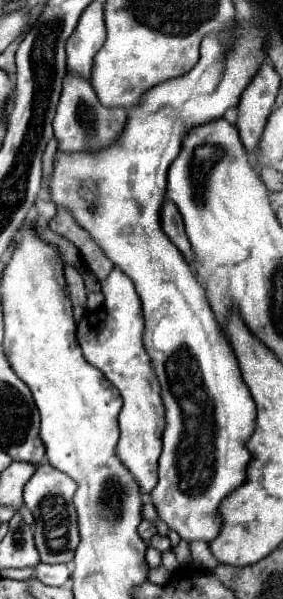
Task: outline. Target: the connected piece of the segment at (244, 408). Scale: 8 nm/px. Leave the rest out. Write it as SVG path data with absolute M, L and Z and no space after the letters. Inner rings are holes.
M239 23L237 31L235 33L221 33L221 35L207 35L201 43L201 57L197 61L197 65L183 77L177 77L177 79L171 79L171 81L165 81L153 89L149 89L149 93L143 95L143 101L129 113L129 119L127 119L127 125L125 125L125 131L123 135L107 149L103 149L101 153L73 153L73 155L67 155L67 153L57 153L55 155L55 169L53 169L53 177L51 177L51 183L49 183L49 189L51 189L51 199L57 203L57 205L63 205L67 207L73 217L77 219L77 223L91 233L91 237L101 245L101 249L107 253L107 257L123 271L127 273L133 283L135 283L135 289L141 297L141 303L143 303L143 315L145 315L145 333L143 333L143 345L153 361L153 369L155 369L155 375L161 383L161 397L163 397L163 403L165 403L165 411L167 411L167 427L165 427L165 433L163 433L163 453L159 457L159 483L157 487L151 491L151 501L157 509L157 515L161 521L167 523L169 529L177 531L181 539L185 541L213 541L213 537L217 537L219 533L219 527L221 527L221 519L217 515L217 507L219 503L223 501L223 497L233 491L237 485L241 485L241 481L245 481L245 465L249 461L249 453L245 449L245 439L253 433L253 421L255 421L255 403L247 391L247 387L243 385L241 381L241 375L239 375L239 367L237 367L237 361L235 361L235 355L233 355L233 349L227 341L227 337L223 335L221 327L219 327L219 321L215 317L215 313L209 309L209 301L207 301L207 295L205 295L205 289L203 285L199 285L197 277L193 275L191 267L187 265L187 261L183 259L183 255L179 253L179 249L167 239L167 235L163 233L161 229L161 223L159 223L159 209L161 209L161 203L163 203L163 193L165 193L165 185L167 185L167 169L169 165L173 163L173 159L179 155L179 149L181 149L181 139L183 135L193 127L193 125L199 125L199 123L205 123L205 121L213 121L213 119L219 119L223 117L223 113L237 105L239 103L239 97L243 93L243 89L249 85L251 77L257 73L259 69L259 63L257 63L257 51L263 49L263 33L259 29L259 25L255 23L251 29L243 27ZM83 179L93 179L97 183L97 209L93 213L93 195L91 193L85 193L81 189L81 181Z

